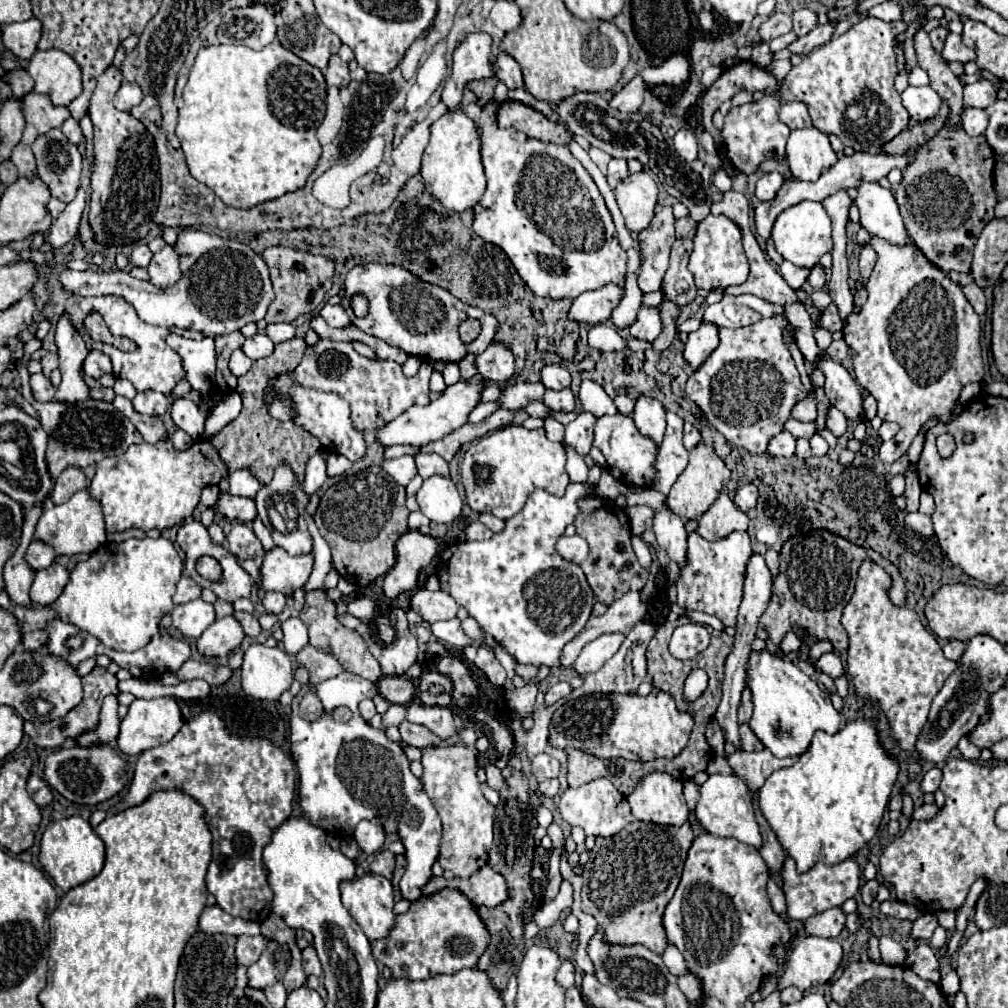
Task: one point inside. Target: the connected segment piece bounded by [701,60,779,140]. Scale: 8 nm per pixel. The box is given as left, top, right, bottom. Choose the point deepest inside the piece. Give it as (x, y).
(746, 75)

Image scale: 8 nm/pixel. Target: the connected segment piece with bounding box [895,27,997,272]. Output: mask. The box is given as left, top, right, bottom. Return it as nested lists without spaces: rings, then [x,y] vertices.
[[[923,27],[913,36],[917,64],[929,74],[931,88],[947,102],[949,116],[945,126],[923,146],[911,152],[913,160],[903,170],[903,180],[895,190],[905,228],[921,252],[937,268],[949,272],[969,272],[973,260],[973,246],[981,228],[995,216],[997,194],[993,190],[995,156],[985,136],[971,138],[959,124],[963,108],[963,84],[951,72],[949,64],[931,46],[929,35]]]

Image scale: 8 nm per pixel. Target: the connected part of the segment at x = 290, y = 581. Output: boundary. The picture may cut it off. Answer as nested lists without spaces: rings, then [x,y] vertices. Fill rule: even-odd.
[[[273,548],[265,552],[261,564],[261,582],[259,588],[269,592],[277,590],[285,596],[291,596],[297,588],[301,588],[313,568],[313,556],[291,556],[283,548]]]

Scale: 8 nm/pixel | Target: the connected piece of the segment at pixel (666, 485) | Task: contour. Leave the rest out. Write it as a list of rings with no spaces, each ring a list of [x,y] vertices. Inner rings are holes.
[[[667,412],[667,430],[657,454],[657,476],[653,488],[667,494],[677,476],[687,466],[689,452],[683,446],[683,420],[675,412]]]

